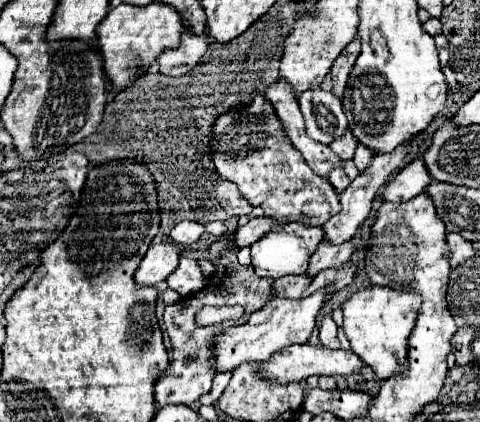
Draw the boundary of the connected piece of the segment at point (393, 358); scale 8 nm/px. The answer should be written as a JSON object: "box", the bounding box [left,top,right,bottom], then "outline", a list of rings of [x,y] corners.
{"box":[344,284,420,380],"outline":[[[372,284],[354,292],[344,304],[344,332],[350,340],[350,348],[362,358],[366,366],[370,366],[382,380],[394,376],[400,364],[406,364],[408,336],[414,328],[416,310],[420,308],[420,296],[414,290],[400,292],[390,286]]]}

